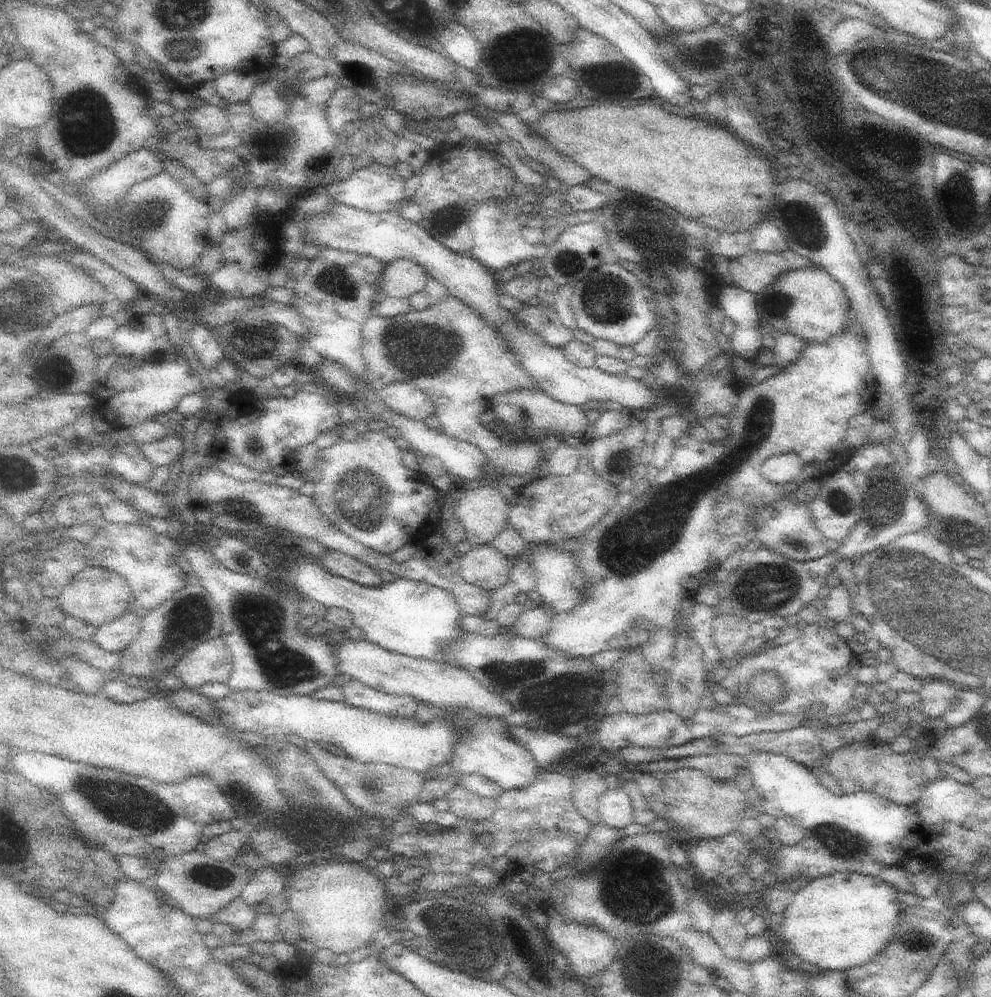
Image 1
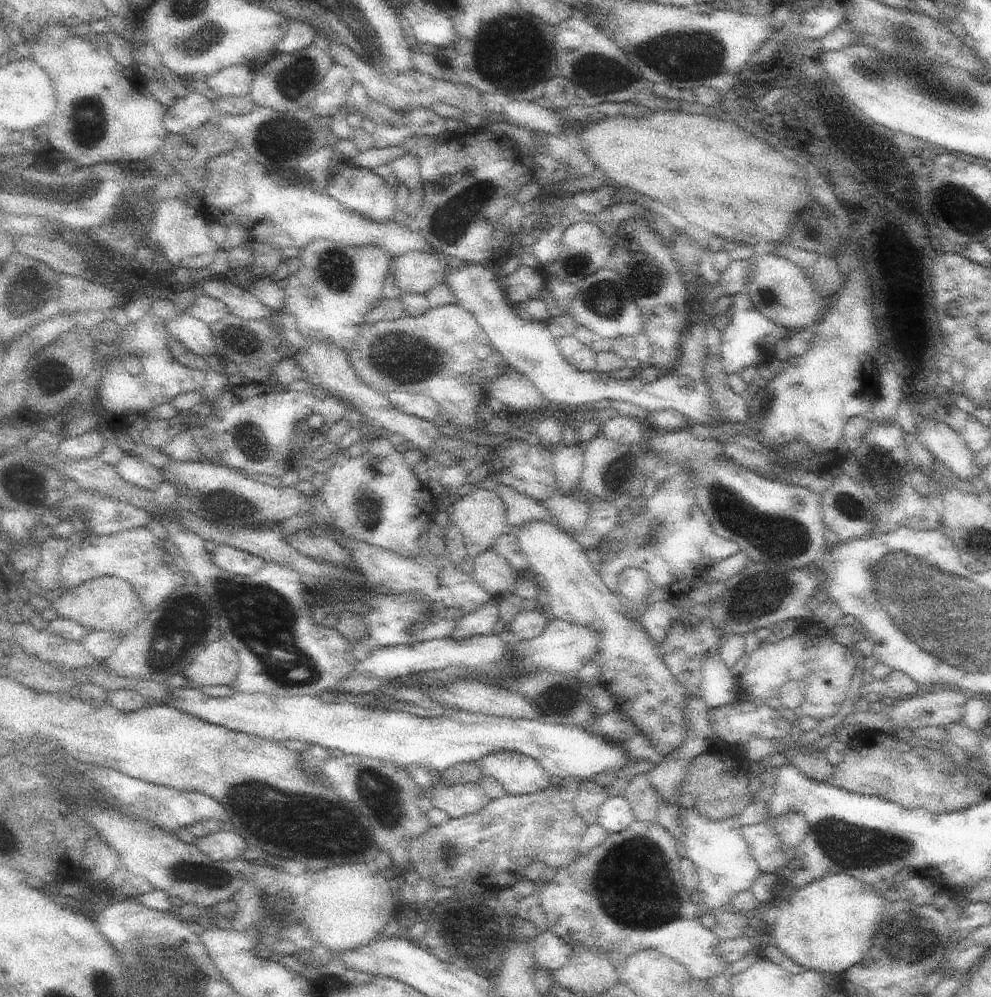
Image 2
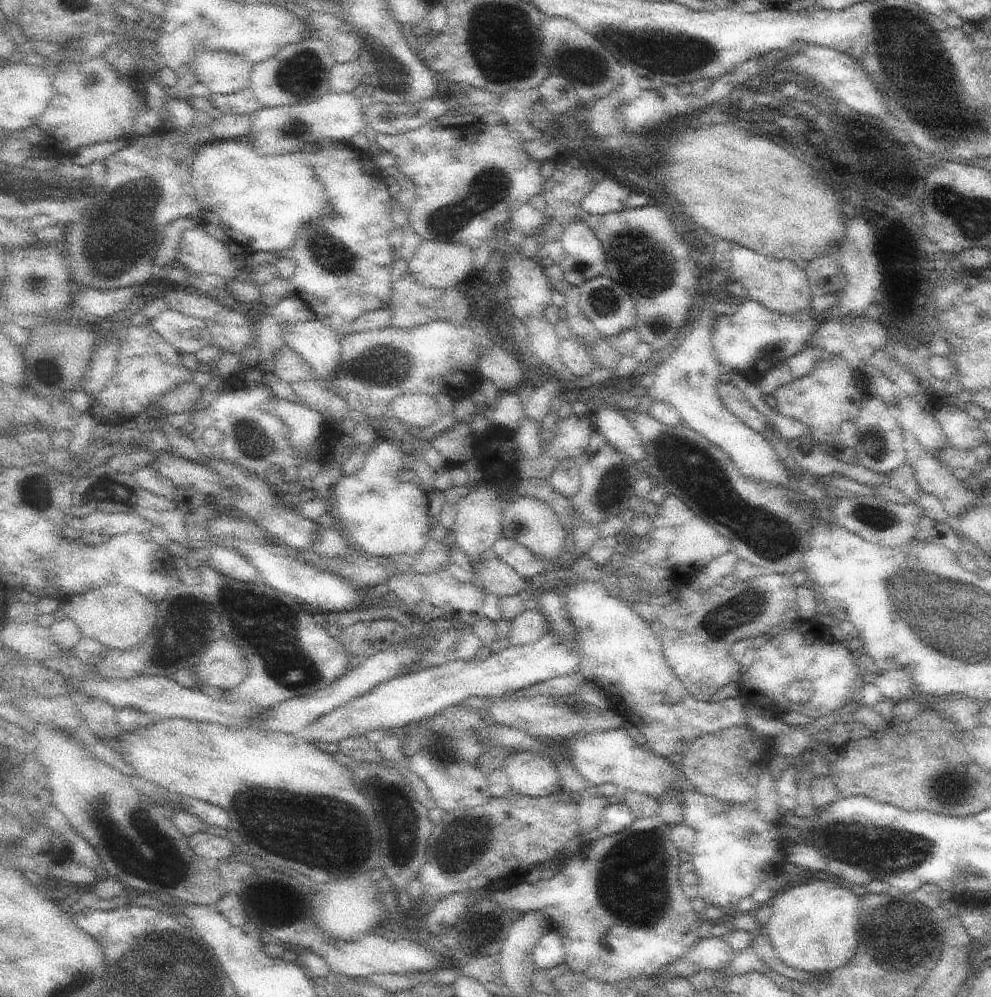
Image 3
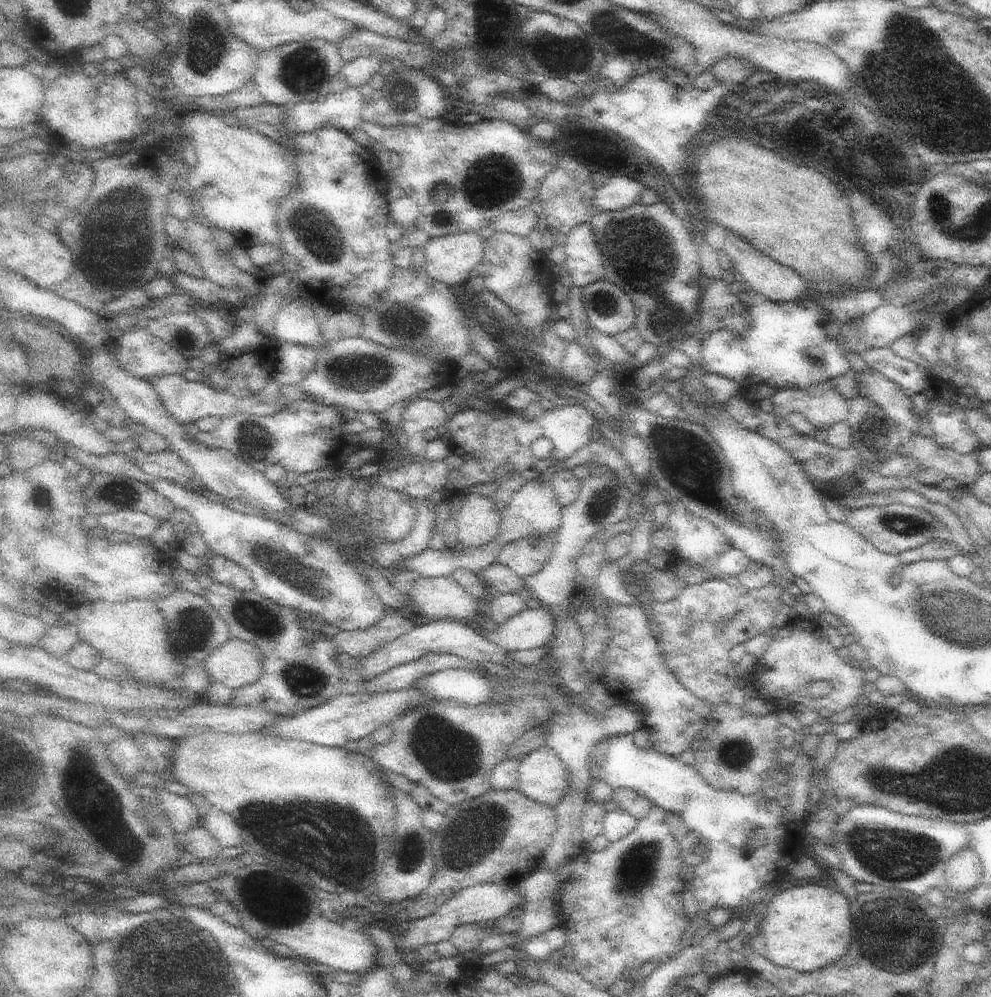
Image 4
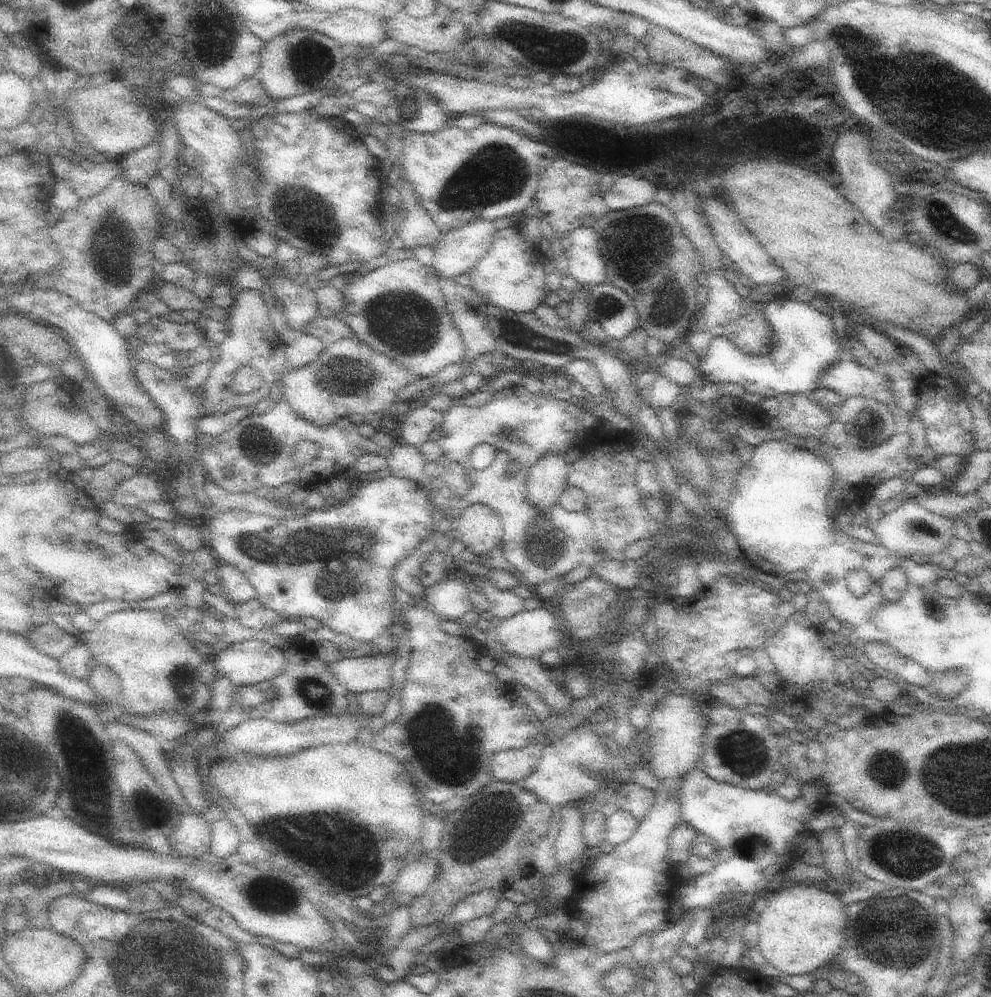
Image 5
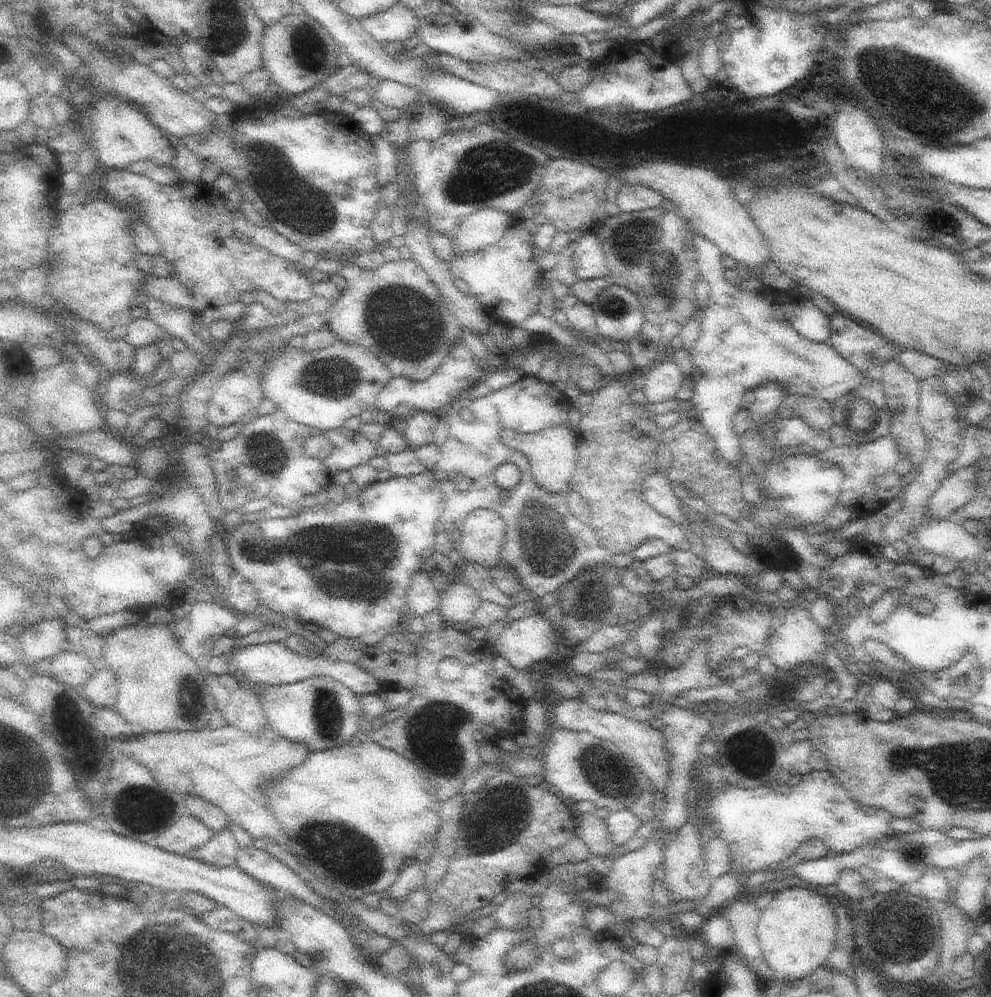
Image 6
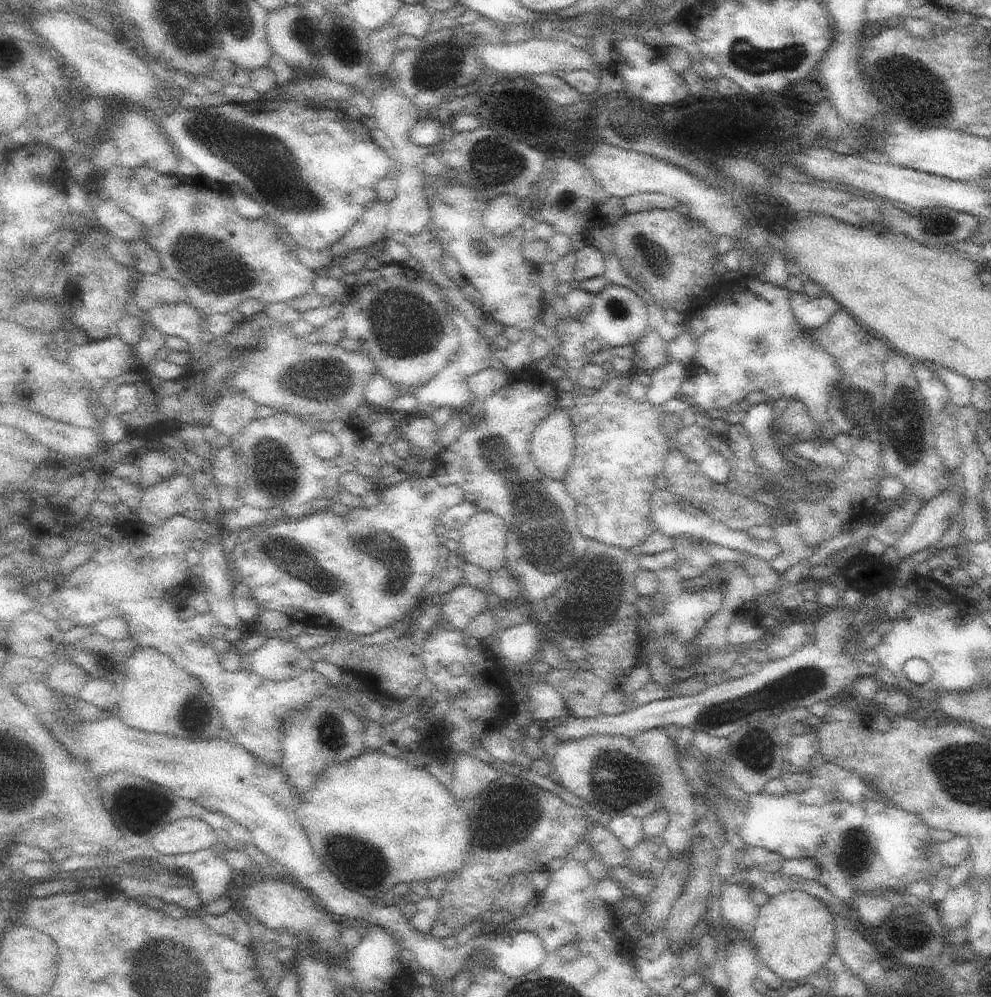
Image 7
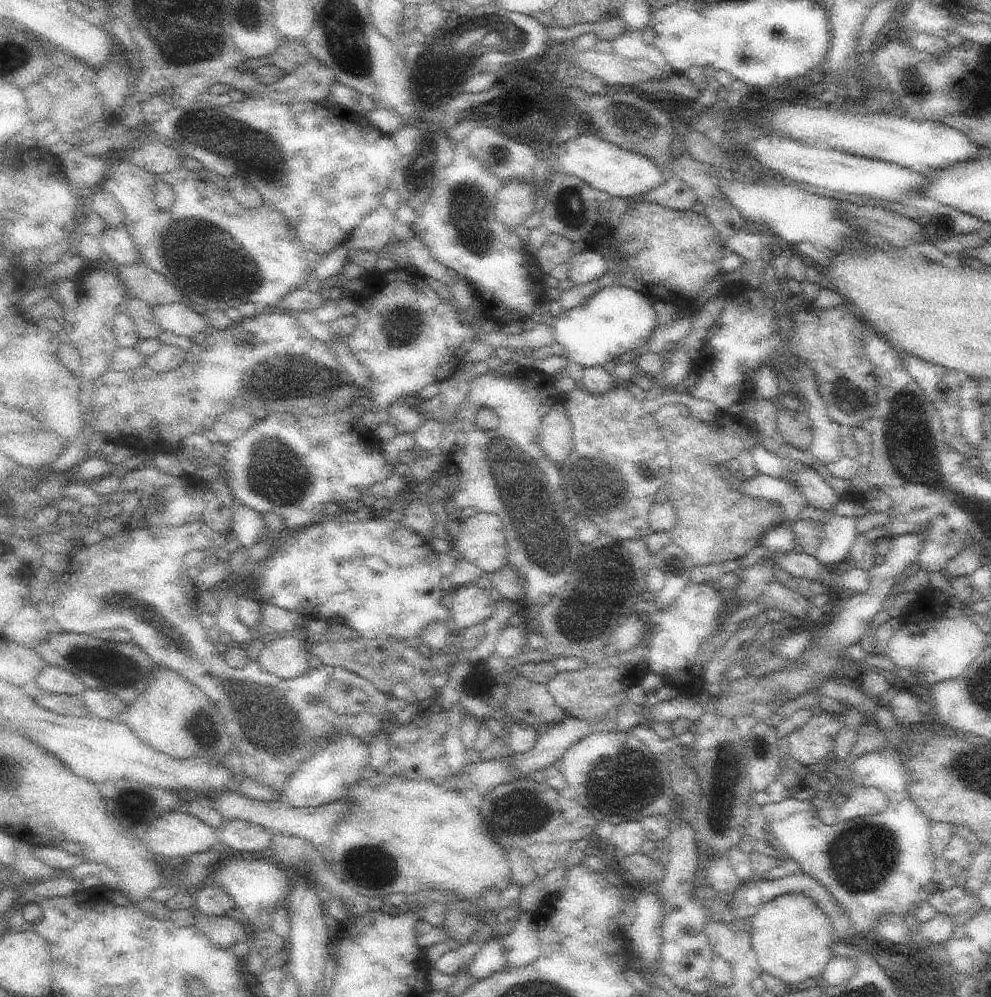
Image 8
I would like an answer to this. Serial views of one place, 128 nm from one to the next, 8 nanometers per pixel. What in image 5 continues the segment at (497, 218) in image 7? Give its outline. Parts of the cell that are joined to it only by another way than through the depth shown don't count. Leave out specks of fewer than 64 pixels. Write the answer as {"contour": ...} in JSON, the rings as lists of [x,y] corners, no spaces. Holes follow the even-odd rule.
{"contour":[[[475,218],[459,229],[443,233],[440,242],[433,248],[433,267],[438,274],[454,279],[455,276],[466,274],[493,245],[498,229],[490,219]]]}

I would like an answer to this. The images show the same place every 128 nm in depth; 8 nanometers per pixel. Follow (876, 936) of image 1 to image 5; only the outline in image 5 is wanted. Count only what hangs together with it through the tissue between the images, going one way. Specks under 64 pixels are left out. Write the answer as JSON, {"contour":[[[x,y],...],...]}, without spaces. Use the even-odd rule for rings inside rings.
{"contour":[[[799,883],[770,894],[769,903],[758,917],[759,946],[765,959],[782,974],[814,973],[827,965],[841,953],[845,946],[847,929],[847,907],[838,899],[838,895],[820,890],[806,883]]]}

